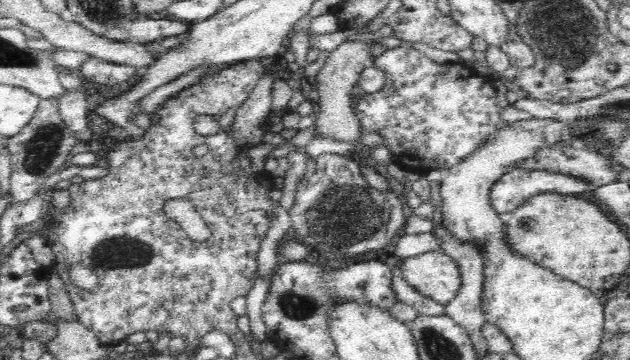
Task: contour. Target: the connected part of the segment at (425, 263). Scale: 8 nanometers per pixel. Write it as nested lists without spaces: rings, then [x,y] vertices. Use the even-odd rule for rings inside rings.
[[[443,250],[403,259],[399,270],[422,295],[446,306],[462,287],[459,264]]]

